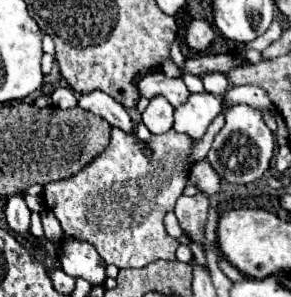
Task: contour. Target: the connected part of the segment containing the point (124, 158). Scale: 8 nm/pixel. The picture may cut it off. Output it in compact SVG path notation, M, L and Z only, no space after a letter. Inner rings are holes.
M112 128L108 148L90 166L80 170L74 178L44 186L46 208L60 220L64 232L78 234L78 238L92 242L106 264L118 268L144 268L160 258L174 260L178 240L168 236L164 214L174 208L176 198L186 186L188 174L182 172L182 166L190 156L192 144L192 138L186 138L186 134L170 130L162 136L154 136L154 156L146 158L132 136ZM112 234L124 236L114 238Z

